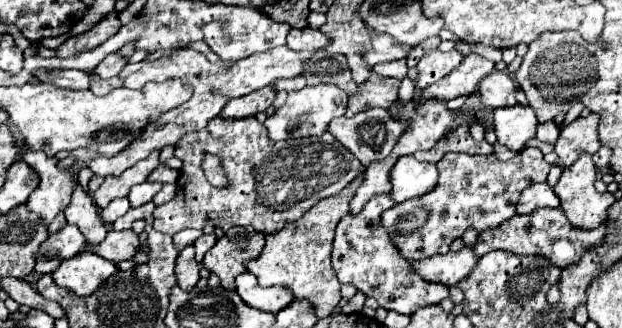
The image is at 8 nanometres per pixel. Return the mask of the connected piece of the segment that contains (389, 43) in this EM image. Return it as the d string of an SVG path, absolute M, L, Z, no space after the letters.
M374 33L372 35L372 49L366 49L362 53L362 59L368 63L368 67L374 67L380 61L392 61L406 57L406 51L402 51L402 45L392 41L386 33Z

